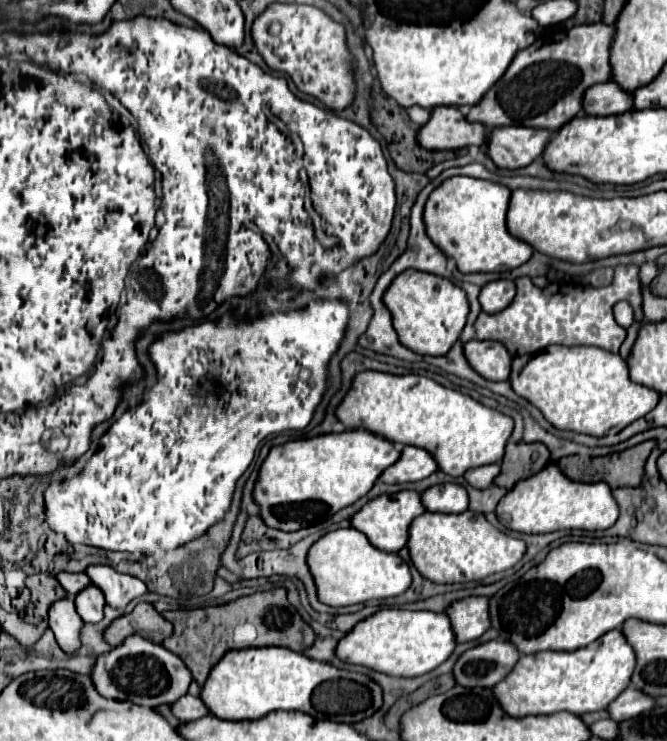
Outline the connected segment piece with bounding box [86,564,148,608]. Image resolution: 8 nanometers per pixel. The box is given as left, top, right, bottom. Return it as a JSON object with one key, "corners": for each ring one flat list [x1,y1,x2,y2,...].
{"corners":[[100,564,88,566,86,574,92,580,92,584,96,584,102,590,106,604,110,604,114,608,126,606,132,598,138,598,148,592,146,584,142,580,120,574,112,566,100,566]]}

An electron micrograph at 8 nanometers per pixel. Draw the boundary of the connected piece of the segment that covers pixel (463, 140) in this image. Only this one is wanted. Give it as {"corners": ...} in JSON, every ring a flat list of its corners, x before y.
{"corners":[[438,106,428,122,418,130,418,144,424,150,456,150,468,146,484,146,486,130,482,124,468,122,458,108]]}

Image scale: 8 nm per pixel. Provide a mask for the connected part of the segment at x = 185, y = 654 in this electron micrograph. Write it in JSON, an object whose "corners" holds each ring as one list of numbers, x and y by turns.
{"corners":[[272,588,266,592,256,592,250,596,242,596,238,600,232,600,222,606,210,606,210,608,196,608,196,610,176,610,176,612,162,612,162,616,172,622,174,634,162,642,162,646,182,658,186,662,188,670,192,672,194,680,202,686,208,678,210,668,234,646,232,632,238,624,250,622,256,626,256,640,252,646,282,646,290,648,294,652,302,652,304,648,312,646,314,632,312,628,298,616,294,606,286,600,284,588]]}

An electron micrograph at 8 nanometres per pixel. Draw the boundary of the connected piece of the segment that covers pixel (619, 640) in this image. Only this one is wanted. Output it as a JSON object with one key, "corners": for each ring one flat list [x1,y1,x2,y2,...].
{"corners":[[610,630,592,646,574,652,538,652,518,660,518,666,494,686,494,696,510,716,554,714,554,712,596,712,604,710,628,684,634,672,634,650,620,630]]}

